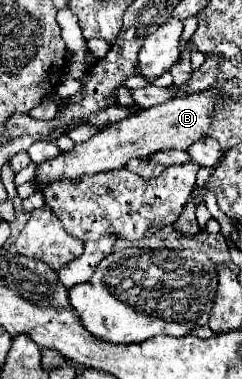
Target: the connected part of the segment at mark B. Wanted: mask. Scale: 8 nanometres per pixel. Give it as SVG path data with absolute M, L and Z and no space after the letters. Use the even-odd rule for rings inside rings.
M204 90L190 96L176 96L164 104L146 108L122 122L106 126L104 130L94 134L88 142L76 144L70 152L64 152L40 164L36 182L40 186L48 186L62 178L78 178L82 174L98 174L98 172L124 168L130 158L146 158L160 150L168 150L168 148L188 150L188 146L204 138L206 130L210 128L210 114L214 110L214 100L216 100L212 96L216 96L212 94L212 90Z

